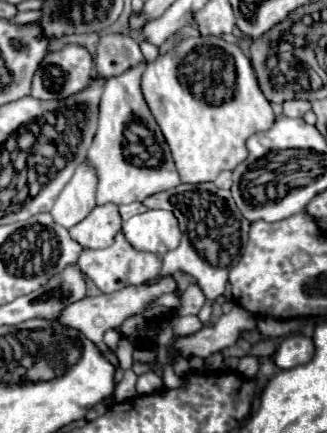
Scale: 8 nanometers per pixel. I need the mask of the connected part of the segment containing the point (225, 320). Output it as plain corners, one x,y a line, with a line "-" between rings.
234,303
232,311
222,315
216,325
202,327
194,335
178,339
174,349
182,357
196,355
196,357
206,359
212,353
232,347
244,331
252,331
254,327
256,327
256,317
250,311
246,311
244,307

